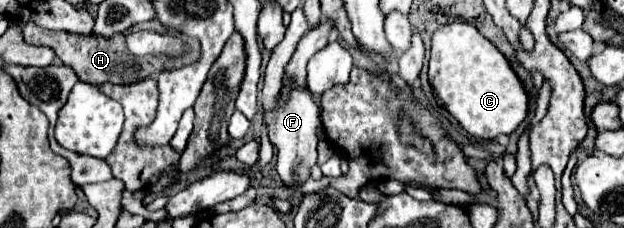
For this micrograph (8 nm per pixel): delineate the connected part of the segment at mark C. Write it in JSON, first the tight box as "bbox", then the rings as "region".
{"bbox":[429,22,529,140],"region":[[[455,22],[441,26],[433,34],[433,48],[431,48],[431,60],[429,60],[429,82],[441,100],[441,104],[457,118],[457,122],[475,138],[493,140],[499,134],[511,134],[517,130],[517,126],[527,118],[529,112],[529,94],[511,68],[509,60],[495,48],[493,42],[489,42],[475,26]]]}

